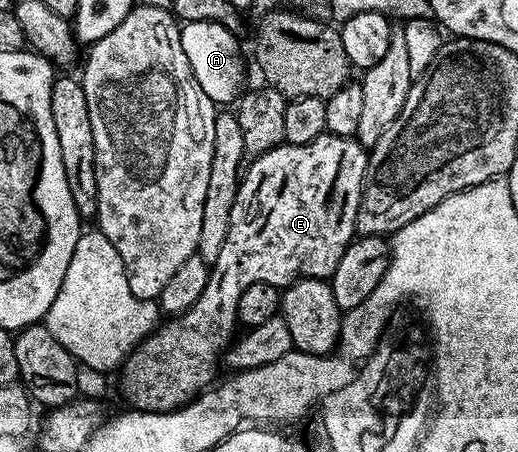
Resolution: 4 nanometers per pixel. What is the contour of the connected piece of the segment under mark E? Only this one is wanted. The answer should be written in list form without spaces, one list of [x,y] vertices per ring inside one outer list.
[[[329,134],[317,136],[312,142],[308,142],[307,144],[288,144],[283,142],[279,144],[278,147],[265,152],[264,155],[249,161],[248,167],[245,169],[244,175],[241,177],[238,185],[236,202],[232,202],[228,238],[224,238],[224,246],[220,246],[220,254],[210,269],[208,286],[204,286],[204,294],[200,294],[200,298],[186,312],[179,312],[173,318],[167,319],[170,320],[167,324],[165,324],[165,322],[159,323],[157,328],[130,352],[121,365],[122,392],[134,403],[131,405],[133,405],[137,411],[172,412],[175,408],[183,408],[184,405],[195,400],[198,396],[202,395],[203,392],[207,391],[207,389],[219,379],[218,362],[220,366],[220,361],[223,359],[224,353],[235,339],[236,332],[234,332],[234,328],[237,329],[239,327],[238,303],[240,302],[240,294],[244,294],[244,290],[248,290],[248,286],[252,286],[256,282],[271,282],[272,274],[270,274],[270,264],[290,264],[297,256],[302,255],[310,256],[310,260],[314,264],[333,266],[340,262],[344,250],[356,236],[354,223],[356,222],[356,210],[362,201],[362,185],[366,182],[367,163],[367,149],[363,148],[357,139],[349,136],[331,136]]]

